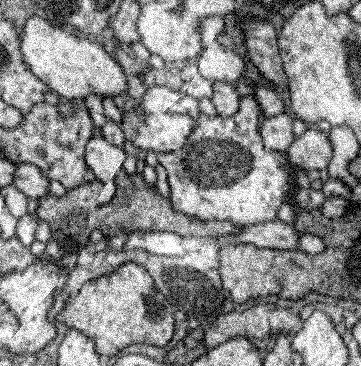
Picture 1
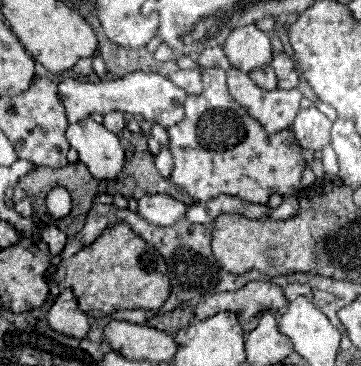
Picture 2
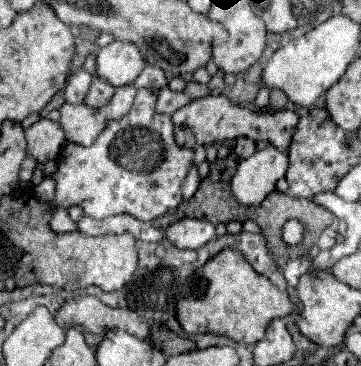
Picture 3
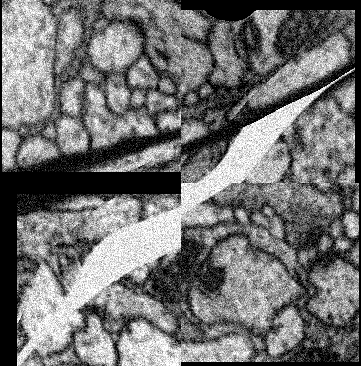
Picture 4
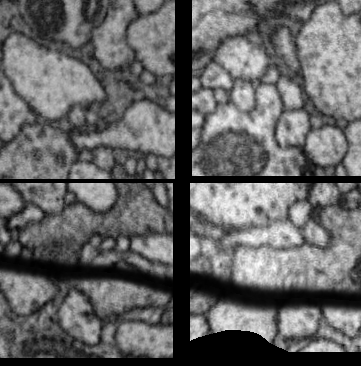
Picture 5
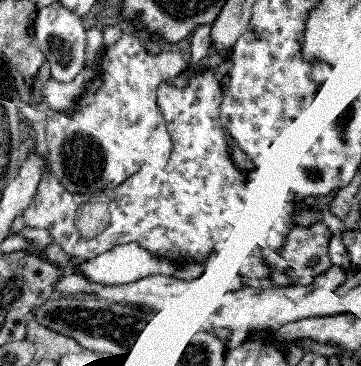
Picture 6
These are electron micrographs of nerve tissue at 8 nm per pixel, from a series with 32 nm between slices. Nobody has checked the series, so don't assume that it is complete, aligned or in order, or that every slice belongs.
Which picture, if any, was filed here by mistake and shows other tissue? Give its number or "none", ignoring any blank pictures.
6

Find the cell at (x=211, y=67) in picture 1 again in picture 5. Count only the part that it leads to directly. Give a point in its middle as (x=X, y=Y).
(x=244, y=61)

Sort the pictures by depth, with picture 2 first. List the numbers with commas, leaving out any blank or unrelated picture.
2, 3, 5, 4, 1

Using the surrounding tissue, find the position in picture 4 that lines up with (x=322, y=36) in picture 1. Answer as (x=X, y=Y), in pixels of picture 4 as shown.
(x=13, y=21)

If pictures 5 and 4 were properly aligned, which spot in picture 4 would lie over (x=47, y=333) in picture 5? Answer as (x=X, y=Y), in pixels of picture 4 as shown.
(x=314, y=345)

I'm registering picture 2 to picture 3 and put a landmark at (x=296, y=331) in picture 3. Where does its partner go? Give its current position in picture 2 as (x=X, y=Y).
(x=47, y=300)

